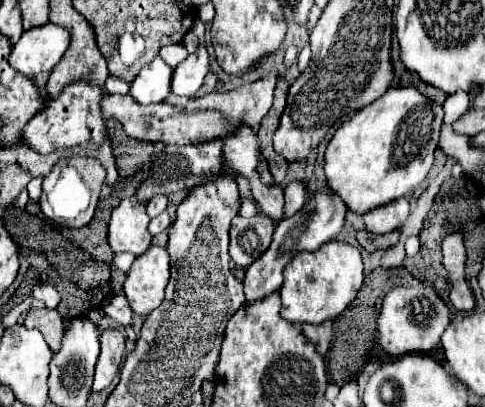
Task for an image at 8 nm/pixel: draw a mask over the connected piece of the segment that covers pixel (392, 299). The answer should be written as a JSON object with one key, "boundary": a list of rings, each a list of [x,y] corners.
{"boundary":[[[419,284],[409,288],[393,288],[385,300],[381,314],[377,318],[377,332],[381,348],[391,356],[405,356],[413,352],[429,352],[439,344],[443,330],[449,324],[449,308],[445,302],[439,302],[435,294],[419,290]]]}

